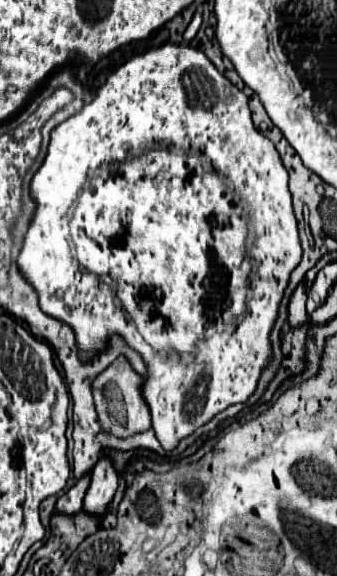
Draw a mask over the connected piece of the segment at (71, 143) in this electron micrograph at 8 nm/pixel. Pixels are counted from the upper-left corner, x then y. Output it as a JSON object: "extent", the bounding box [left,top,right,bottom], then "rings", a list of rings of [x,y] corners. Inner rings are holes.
{"extent":[16,43,302,451],"rings":[[[166,43],[162,47],[154,47],[140,55],[134,55],[126,63],[122,63],[96,91],[90,103],[86,103],[78,113],[70,115],[66,121],[62,121],[52,129],[44,163],[30,181],[30,197],[36,203],[36,209],[30,227],[24,235],[24,245],[16,259],[16,267],[20,275],[36,291],[40,309],[48,317],[66,323],[74,331],[80,363],[90,363],[94,357],[106,351],[114,335],[122,337],[128,347],[142,356],[148,369],[142,381],[142,399],[150,409],[152,429],[164,451],[176,449],[184,437],[192,435],[198,427],[208,423],[216,413],[224,411],[226,407],[248,401],[248,397],[256,391],[262,371],[268,367],[272,359],[270,333],[278,319],[278,307],[284,289],[288,287],[290,273],[298,267],[302,259],[302,247],[300,247],[296,217],[292,211],[292,197],[288,191],[288,171],[282,165],[276,147],[272,145],[272,141],[260,135],[258,129],[252,125],[246,95],[238,91],[222,73],[218,73],[218,69],[200,49],[190,47],[186,43],[180,45]],[[274,231],[278,233],[278,253],[270,253],[274,251],[274,245],[270,245],[270,233],[274,237]],[[106,289],[114,289],[114,299],[120,309],[116,309],[112,301],[112,293],[106,293]],[[208,327],[216,327],[216,331],[222,335],[214,333],[212,339],[204,343],[202,339]],[[246,341],[262,343],[262,347],[250,347],[250,349],[236,347],[238,343],[242,345]],[[172,355],[184,355],[184,357],[176,361],[172,359]]]}

